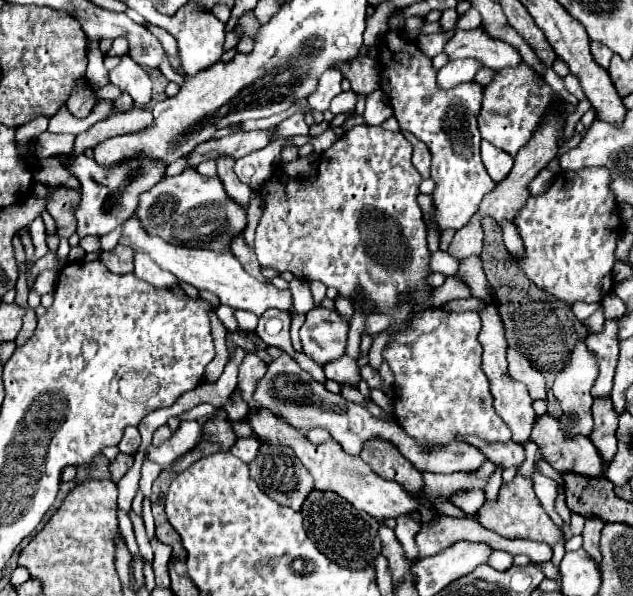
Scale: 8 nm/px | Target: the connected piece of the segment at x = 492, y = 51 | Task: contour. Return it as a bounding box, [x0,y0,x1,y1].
[445,27,521,69]

